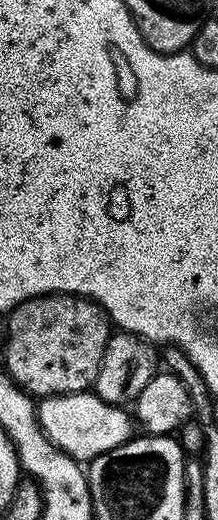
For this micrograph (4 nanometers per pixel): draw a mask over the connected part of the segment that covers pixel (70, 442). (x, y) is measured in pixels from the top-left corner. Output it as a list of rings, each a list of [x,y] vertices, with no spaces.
[[[91,390],[42,397],[37,405],[37,420],[41,429],[53,444],[78,462],[88,462],[114,449],[132,439],[135,432],[134,419],[122,405],[105,403]]]

